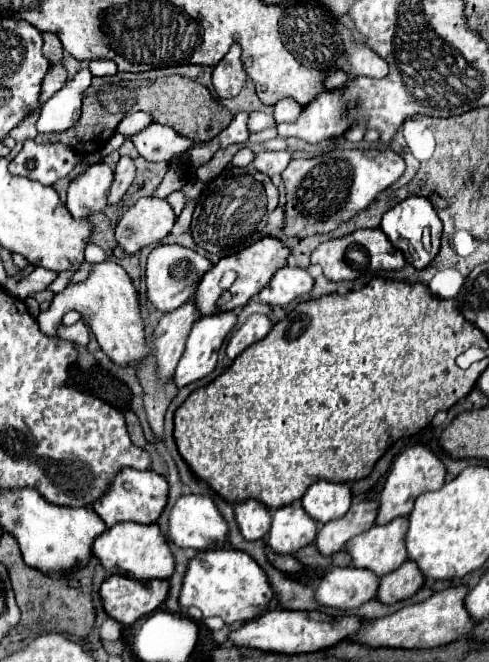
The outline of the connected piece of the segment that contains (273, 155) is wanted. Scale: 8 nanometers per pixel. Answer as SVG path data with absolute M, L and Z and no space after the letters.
M264 151L264 153L256 155L254 167L268 177L280 175L286 169L286 165L290 163L290 157L292 157L290 151Z

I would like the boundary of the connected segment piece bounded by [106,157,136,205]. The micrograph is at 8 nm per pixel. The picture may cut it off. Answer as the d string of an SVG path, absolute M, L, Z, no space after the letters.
M120 157L116 169L114 169L114 181L108 189L108 203L114 205L122 199L122 195L128 191L128 187L132 185L134 181L134 175L136 175L136 167L134 167L134 161L130 157Z

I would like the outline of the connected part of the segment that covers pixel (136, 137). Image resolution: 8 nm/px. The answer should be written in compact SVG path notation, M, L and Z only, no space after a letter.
M150 123L144 127L144 131L134 133L132 143L136 145L138 153L146 161L166 161L170 163L172 157L184 153L188 147L192 147L192 139L184 139L172 131L172 127L164 127L160 123Z

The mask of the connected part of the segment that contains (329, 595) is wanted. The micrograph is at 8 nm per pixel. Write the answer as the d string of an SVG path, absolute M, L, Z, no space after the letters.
M334 567L316 587L316 601L334 609L358 609L374 599L378 591L378 575L358 567Z

